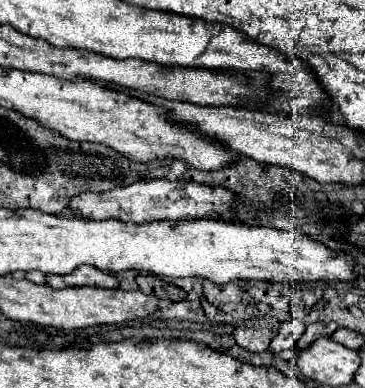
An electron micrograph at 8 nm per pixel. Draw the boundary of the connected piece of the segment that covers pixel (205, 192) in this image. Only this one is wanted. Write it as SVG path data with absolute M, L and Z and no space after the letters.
M150 179L136 181L128 187L110 189L108 193L80 193L80 197L72 197L72 213L78 219L120 219L132 223L144 221L160 221L160 219L202 219L212 213L226 213L232 207L232 193L222 187L206 187L188 181L168 181L168 179Z

